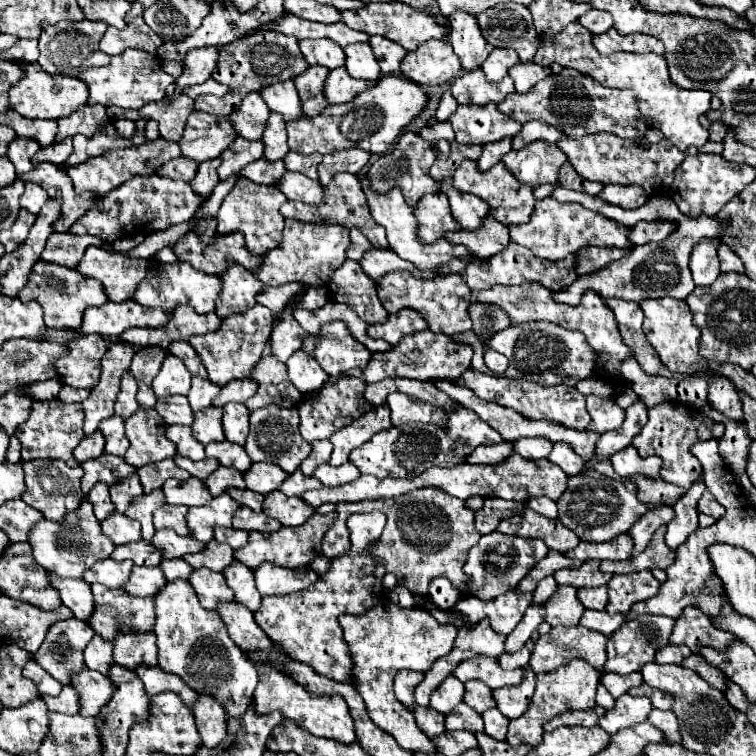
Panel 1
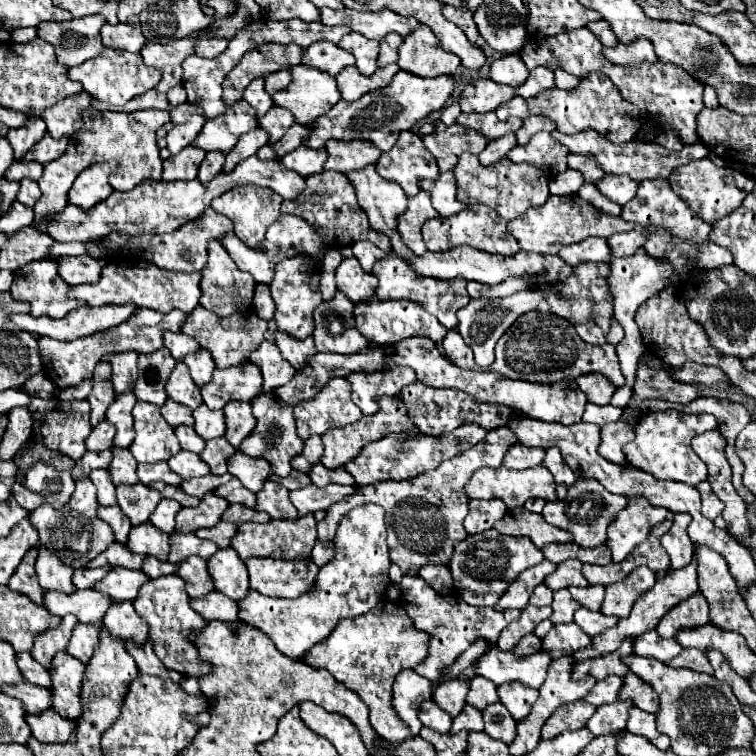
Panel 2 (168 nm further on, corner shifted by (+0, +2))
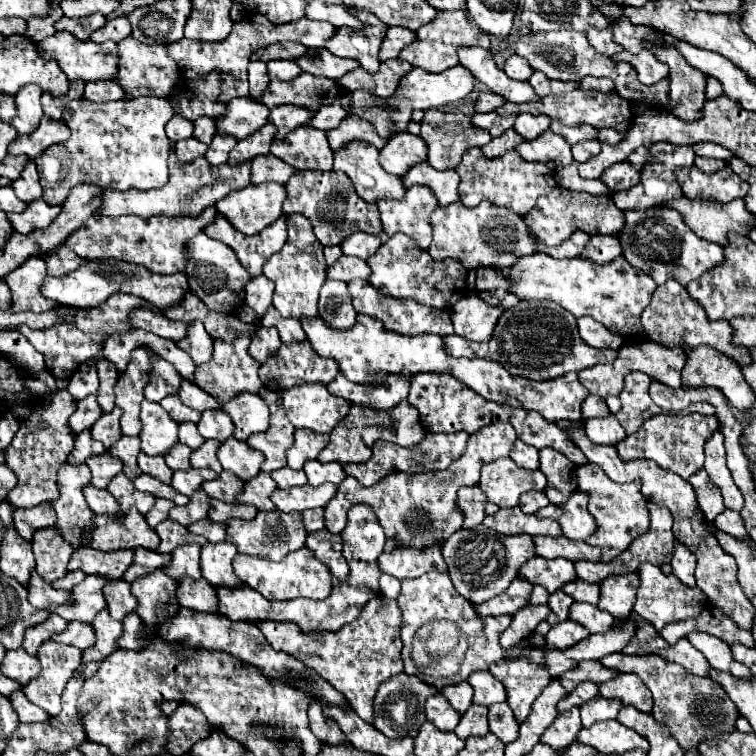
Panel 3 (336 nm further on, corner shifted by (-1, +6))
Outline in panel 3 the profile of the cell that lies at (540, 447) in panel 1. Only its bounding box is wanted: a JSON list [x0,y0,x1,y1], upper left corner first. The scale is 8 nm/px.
[511,439,539,469]

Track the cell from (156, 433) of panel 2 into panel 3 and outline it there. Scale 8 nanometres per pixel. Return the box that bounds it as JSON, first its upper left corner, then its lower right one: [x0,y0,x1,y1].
[141,403,179,455]

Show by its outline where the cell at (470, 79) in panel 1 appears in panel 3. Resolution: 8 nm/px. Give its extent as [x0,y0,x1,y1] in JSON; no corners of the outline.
[475,91,505,113]

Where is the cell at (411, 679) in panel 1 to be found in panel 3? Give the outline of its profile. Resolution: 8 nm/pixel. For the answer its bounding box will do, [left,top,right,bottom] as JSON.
[373,673,437,737]

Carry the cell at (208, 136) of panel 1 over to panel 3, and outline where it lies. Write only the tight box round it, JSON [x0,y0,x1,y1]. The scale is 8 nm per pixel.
[215,97,269,139]

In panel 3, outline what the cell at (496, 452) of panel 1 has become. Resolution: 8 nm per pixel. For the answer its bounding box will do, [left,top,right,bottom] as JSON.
[325,423,517,551]

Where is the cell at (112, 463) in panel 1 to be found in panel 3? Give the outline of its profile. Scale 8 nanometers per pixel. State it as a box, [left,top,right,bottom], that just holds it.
[67,431,105,465]

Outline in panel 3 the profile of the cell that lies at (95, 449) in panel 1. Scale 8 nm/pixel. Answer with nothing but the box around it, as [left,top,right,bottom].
[91,407,121,449]

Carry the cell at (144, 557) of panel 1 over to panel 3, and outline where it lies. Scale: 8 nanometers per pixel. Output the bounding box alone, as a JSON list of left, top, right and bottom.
[69,547,133,579]

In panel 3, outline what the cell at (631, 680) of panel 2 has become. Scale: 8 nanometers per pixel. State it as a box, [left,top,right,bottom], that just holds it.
[601,673,653,713]

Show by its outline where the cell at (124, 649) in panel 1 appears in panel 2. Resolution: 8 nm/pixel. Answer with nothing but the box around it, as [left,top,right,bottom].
[104,603,148,645]

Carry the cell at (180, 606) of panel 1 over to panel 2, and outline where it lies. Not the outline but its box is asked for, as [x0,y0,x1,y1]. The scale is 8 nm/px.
[134,575,212,677]

